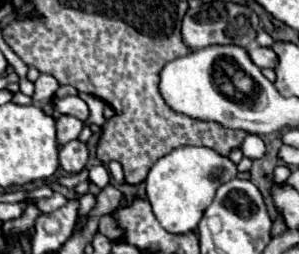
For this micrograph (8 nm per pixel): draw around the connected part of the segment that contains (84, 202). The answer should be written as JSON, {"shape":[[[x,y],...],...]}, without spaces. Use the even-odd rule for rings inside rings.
{"shape":[[[89,192],[82,195],[79,198],[79,209],[78,209],[78,216],[86,215],[96,203],[96,196],[90,194]]]}

